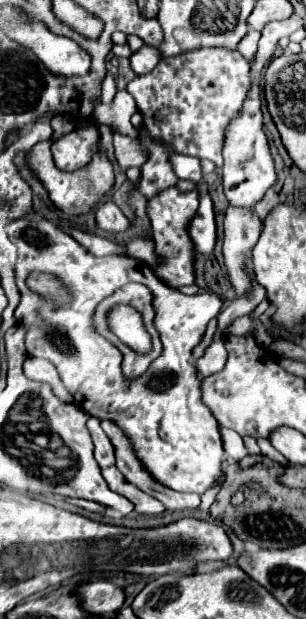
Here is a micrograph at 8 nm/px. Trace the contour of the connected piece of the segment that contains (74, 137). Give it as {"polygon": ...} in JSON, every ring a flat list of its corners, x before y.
{"polygon":[[94,126,90,128,78,128,60,140,52,144,52,154,58,170,72,172,76,168,82,168,90,162,94,144,98,140,98,130]]}

